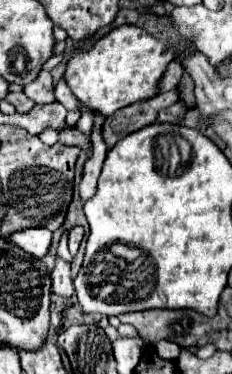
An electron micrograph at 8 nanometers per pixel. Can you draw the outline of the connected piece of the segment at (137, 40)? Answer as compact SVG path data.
M124 24L96 40L90 50L76 50L64 78L80 102L102 116L110 116L124 106L158 96L160 78L172 60L174 52L168 46L150 36L144 28Z

